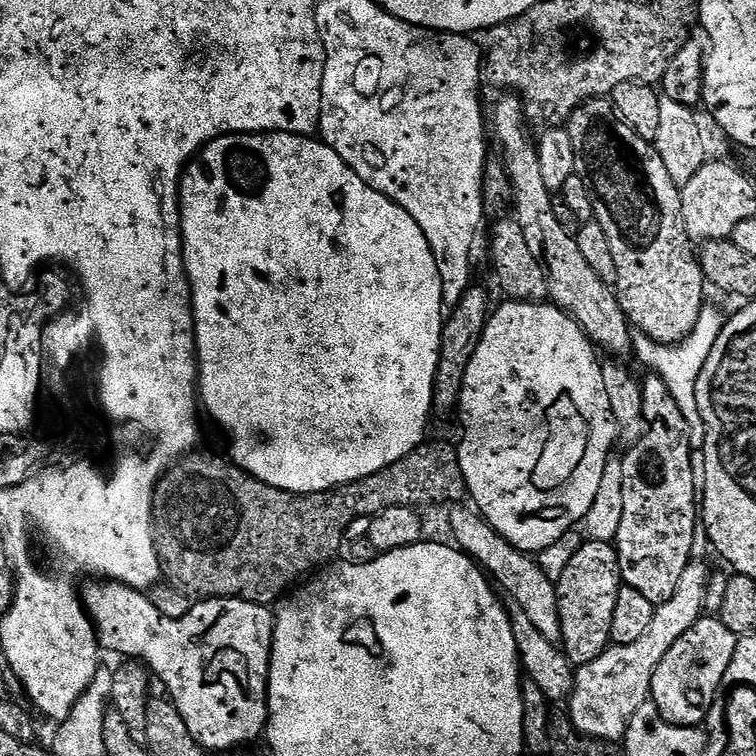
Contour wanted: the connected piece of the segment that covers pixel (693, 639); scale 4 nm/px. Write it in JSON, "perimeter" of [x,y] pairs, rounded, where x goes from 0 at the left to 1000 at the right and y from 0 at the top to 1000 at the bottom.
{"perimeter":[[[929,817],[918,833],[901,835],[897,849],[881,860],[876,876],[870,876],[870,886],[865,886],[860,923],[888,958],[918,963],[935,954],[947,927],[947,914],[955,907],[955,897],[966,881],[975,845],[966,833],[950,829],[946,819]]]}

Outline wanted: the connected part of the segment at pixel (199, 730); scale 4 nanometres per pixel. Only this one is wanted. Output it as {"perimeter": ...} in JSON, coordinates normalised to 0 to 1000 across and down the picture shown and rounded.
{"perimeter":[[[134,771],[108,783],[134,858],[189,874],[197,890],[222,909],[221,919],[266,991],[302,995],[351,972],[362,824],[358,803],[306,791],[266,794],[241,817],[220,817],[187,779]]]}

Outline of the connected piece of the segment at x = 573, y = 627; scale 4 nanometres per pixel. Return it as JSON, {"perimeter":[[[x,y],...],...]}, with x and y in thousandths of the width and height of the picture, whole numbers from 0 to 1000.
{"perimeter":[[[774,713],[734,774],[738,817],[743,817],[743,861],[759,881],[786,876],[810,852],[807,827],[823,776],[813,718]]]}

